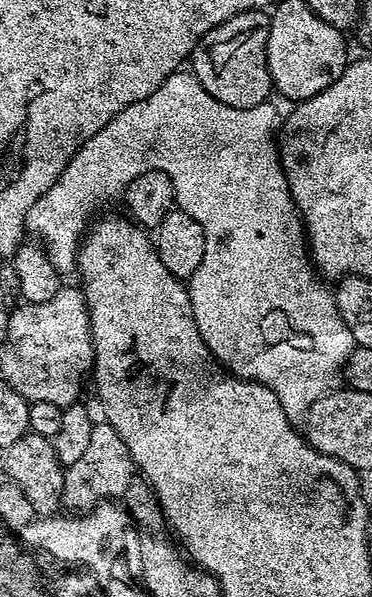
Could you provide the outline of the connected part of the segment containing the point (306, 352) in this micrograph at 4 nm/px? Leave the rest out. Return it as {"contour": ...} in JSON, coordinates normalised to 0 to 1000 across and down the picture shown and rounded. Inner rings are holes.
{"contour":[[[478,119],[457,126],[417,154],[395,159],[395,166],[384,166],[374,173],[352,173],[352,179],[341,179],[331,186],[312,189],[280,213],[266,219],[255,219],[255,226],[245,226],[245,233],[234,233],[234,240],[223,240],[223,246],[212,246],[212,253],[185,268],[180,280],[159,293],[159,300],[148,300],[142,312],[94,338],[94,347],[83,347],[83,353],[73,353],[67,384],[75,389],[89,389],[102,397],[91,399],[105,405],[110,415],[132,425],[137,441],[148,441],[156,457],[183,461],[188,456],[194,459],[207,441],[207,419],[218,415],[218,405],[234,389],[234,372],[253,362],[247,357],[280,337],[298,335],[312,323],[315,328],[333,325],[336,313],[352,307],[352,300],[363,300],[376,293],[382,283],[438,285],[465,308],[465,328],[473,348],[487,350],[503,360],[513,360],[513,367],[524,367],[524,374],[535,374],[546,380],[546,394],[551,395],[546,441],[535,441],[524,461],[505,466],[503,471],[508,506],[519,509],[519,526],[524,528],[524,541],[535,548],[535,561],[546,561],[546,568],[575,598],[629,631],[653,631],[675,638],[694,638],[699,645],[718,647],[745,663],[750,675],[761,682],[761,688],[777,700],[809,702],[817,700],[820,690],[831,687],[836,675],[847,668],[858,668],[868,660],[887,657],[898,650],[901,640],[895,637],[903,631],[909,637],[919,630],[933,601],[949,593],[954,573],[944,554],[933,548],[933,541],[922,541],[922,534],[911,528],[898,486],[887,479],[882,484],[871,477],[876,472],[858,462],[836,436],[820,372],[809,355],[798,350],[798,342],[788,338],[788,328],[782,327],[777,308],[766,298],[766,288],[755,278],[747,229],[750,196],[745,203],[745,183],[734,178],[734,173],[688,176],[685,179],[664,179],[661,183],[610,179],[573,164],[540,144],[535,132],[519,127],[516,121]]]}

